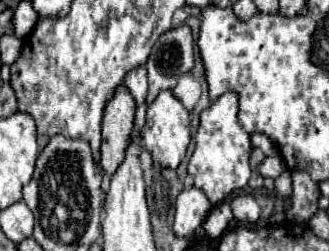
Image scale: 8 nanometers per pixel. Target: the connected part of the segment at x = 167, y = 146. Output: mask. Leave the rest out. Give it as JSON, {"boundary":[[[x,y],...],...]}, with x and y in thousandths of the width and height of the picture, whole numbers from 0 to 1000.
{"boundary":[[[492,363],[492,378],[480,378],[474,402],[450,426],[432,554],[438,554],[438,594],[456,610],[462,641],[486,665],[535,673],[547,641],[559,633],[571,570],[578,570],[578,450],[523,378],[523,363]]]}

